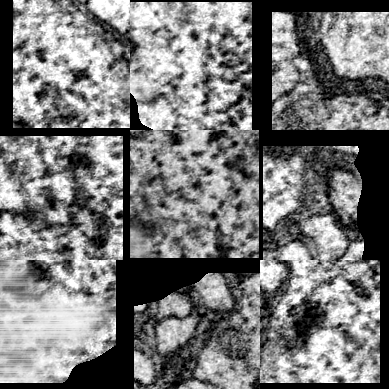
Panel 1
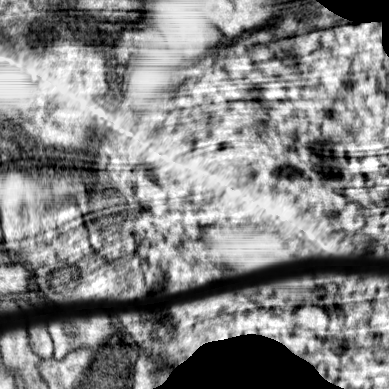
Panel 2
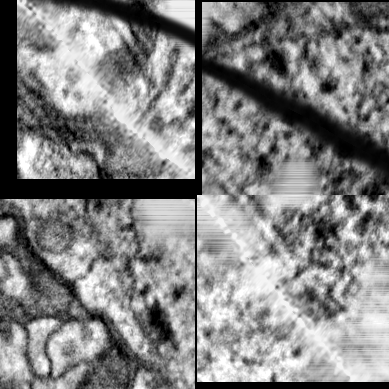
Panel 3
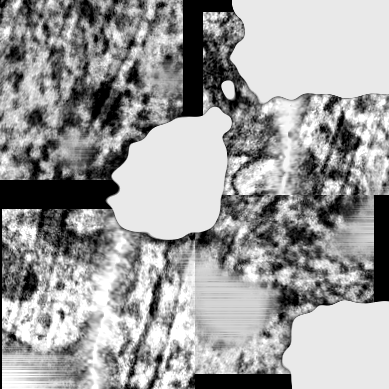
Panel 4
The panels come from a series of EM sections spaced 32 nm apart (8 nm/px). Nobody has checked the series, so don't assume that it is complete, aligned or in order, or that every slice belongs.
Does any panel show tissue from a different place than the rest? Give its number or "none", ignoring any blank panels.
none

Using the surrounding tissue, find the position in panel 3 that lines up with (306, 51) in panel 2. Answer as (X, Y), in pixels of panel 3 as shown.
(293, 56)

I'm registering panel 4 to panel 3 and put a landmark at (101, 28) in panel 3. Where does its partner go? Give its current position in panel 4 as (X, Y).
(88, 287)

